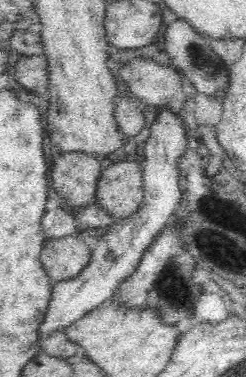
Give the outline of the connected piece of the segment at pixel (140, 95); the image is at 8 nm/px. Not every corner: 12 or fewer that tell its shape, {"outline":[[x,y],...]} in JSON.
{"outline":[[138,57],[119,73],[139,105],[182,110],[181,76]]}

